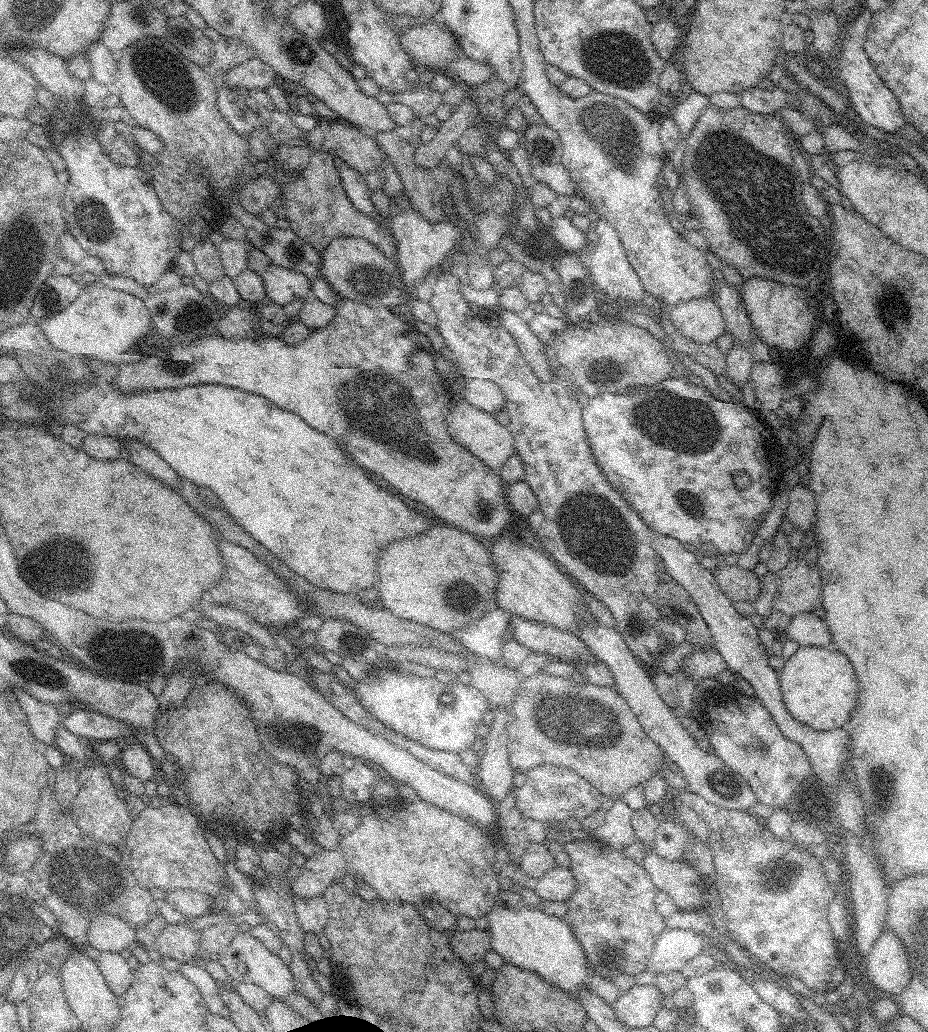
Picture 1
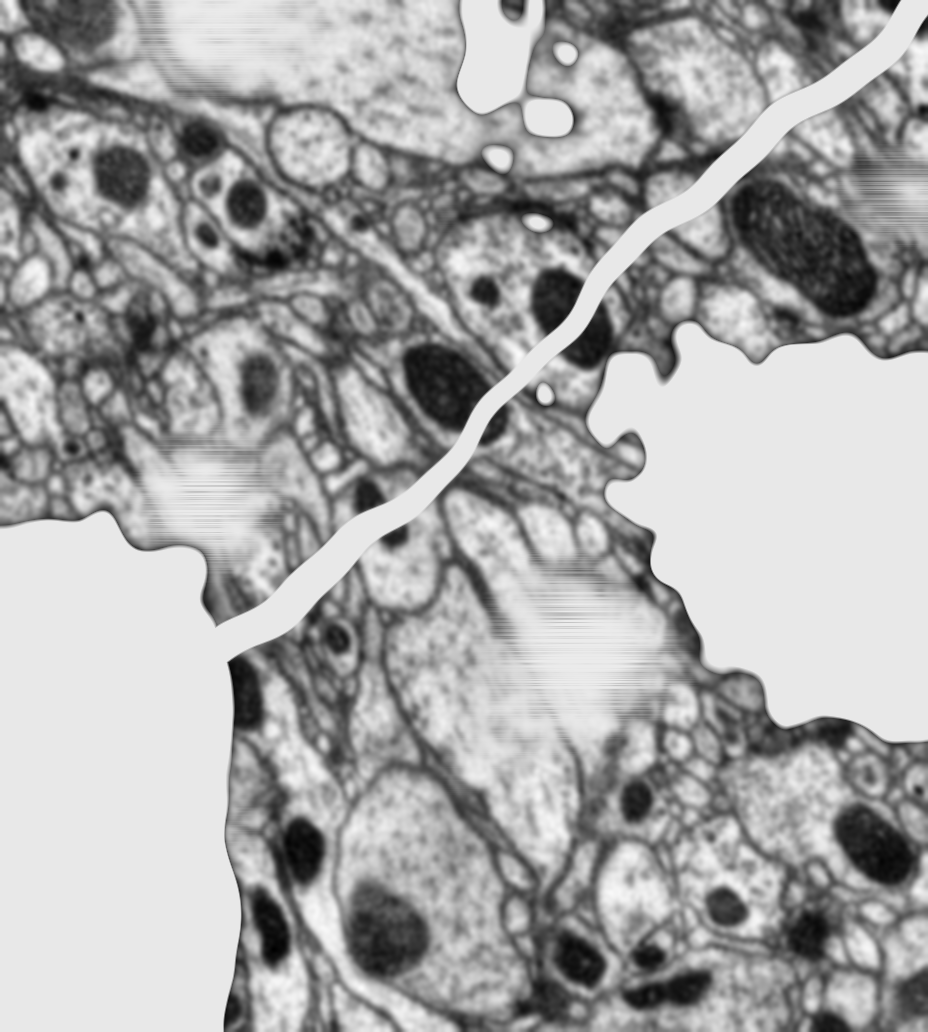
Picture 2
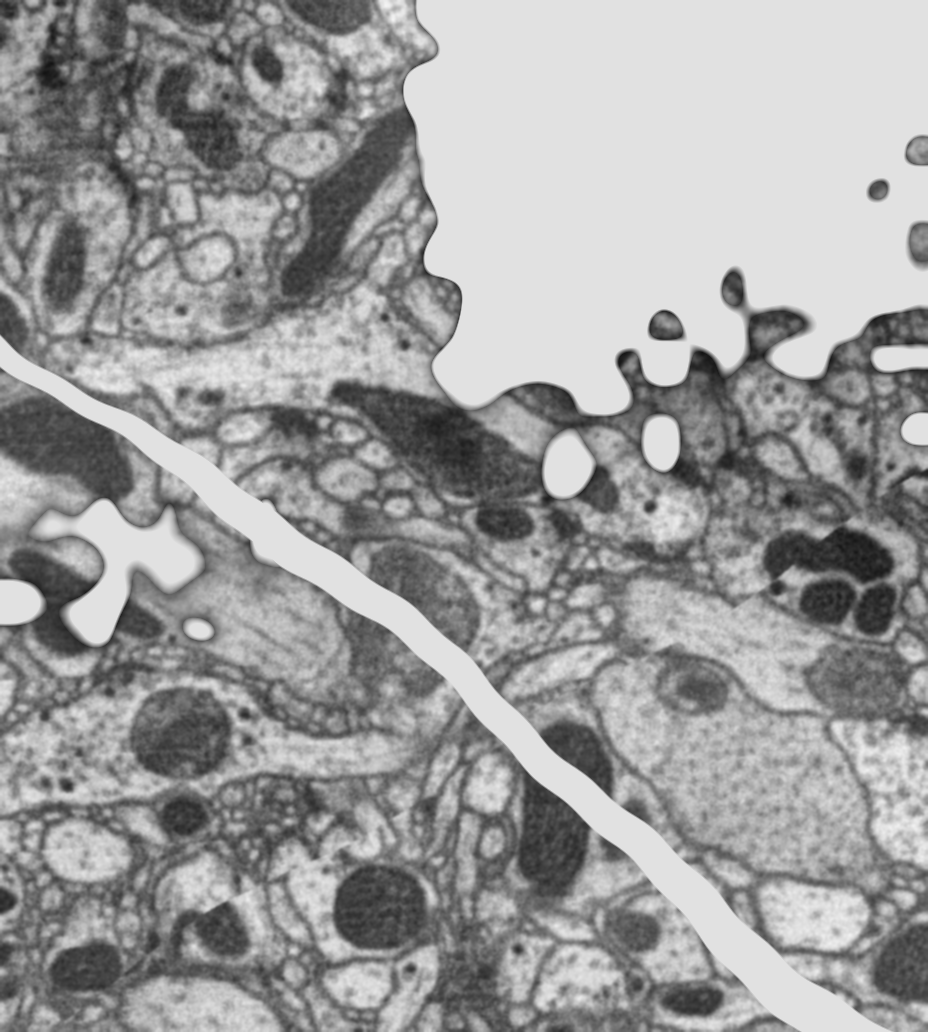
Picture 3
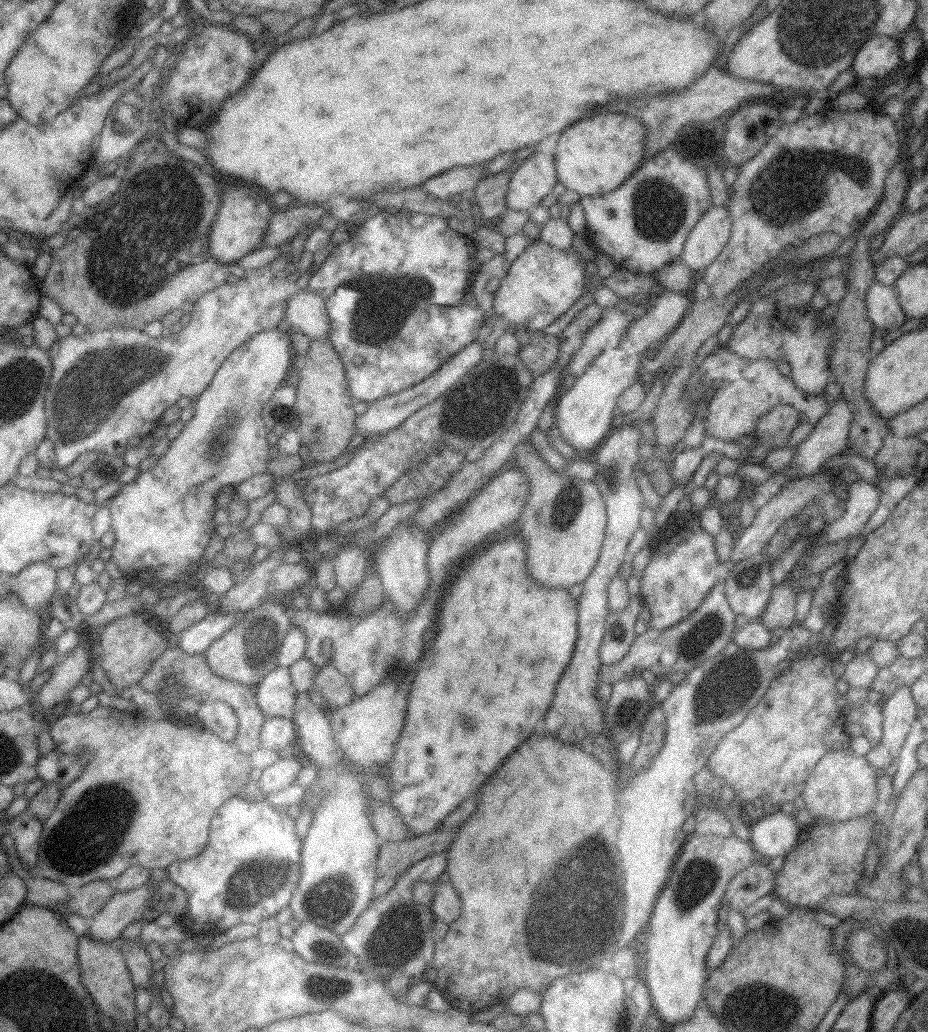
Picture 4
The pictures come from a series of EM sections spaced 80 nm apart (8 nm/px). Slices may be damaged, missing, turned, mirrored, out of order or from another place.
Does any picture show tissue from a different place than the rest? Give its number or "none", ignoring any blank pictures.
3

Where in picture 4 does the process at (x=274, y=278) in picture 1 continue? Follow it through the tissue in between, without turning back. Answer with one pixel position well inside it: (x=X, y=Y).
(x=276, y=696)

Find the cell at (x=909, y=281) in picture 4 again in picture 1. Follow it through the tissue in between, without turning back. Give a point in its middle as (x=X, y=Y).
(x=639, y=1007)

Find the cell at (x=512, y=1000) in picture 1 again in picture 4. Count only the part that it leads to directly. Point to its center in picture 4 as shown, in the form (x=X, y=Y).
(x=919, y=419)

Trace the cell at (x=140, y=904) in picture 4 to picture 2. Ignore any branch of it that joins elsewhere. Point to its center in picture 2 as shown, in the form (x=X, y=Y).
(x=861, y=945)

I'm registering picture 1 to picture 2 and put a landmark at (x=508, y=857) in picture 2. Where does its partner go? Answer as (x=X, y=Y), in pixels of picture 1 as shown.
(x=154, y=457)

